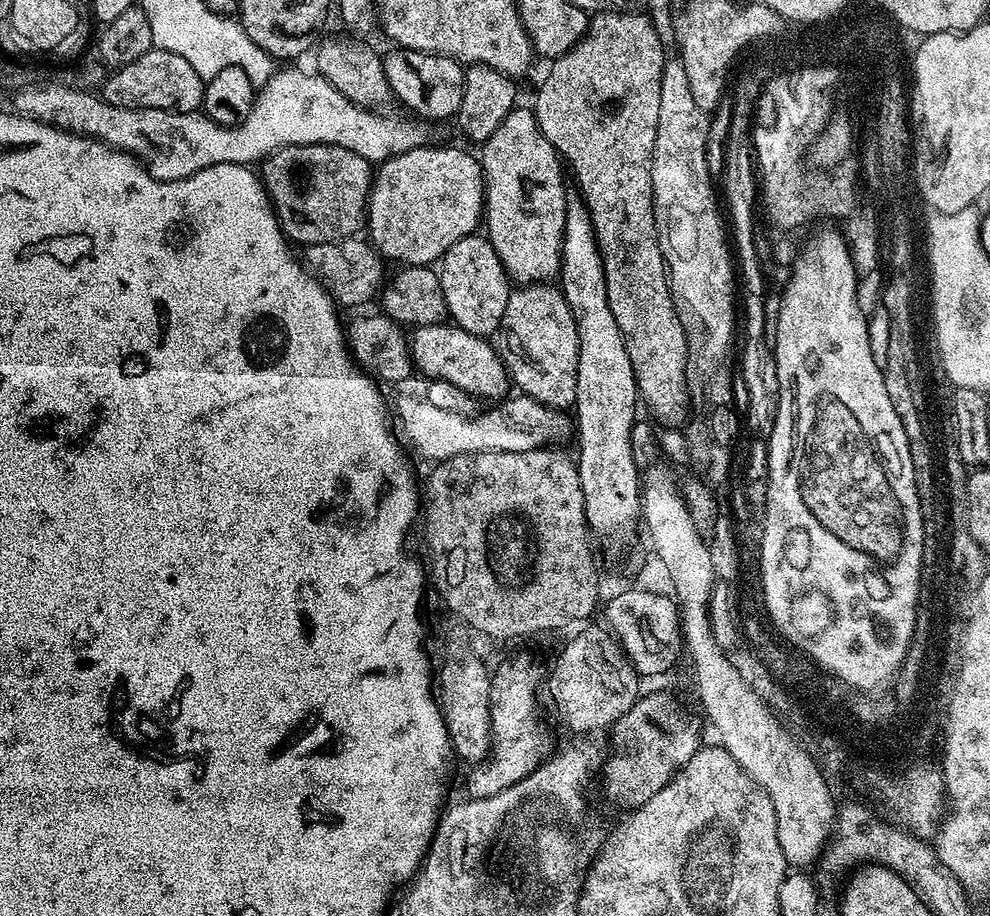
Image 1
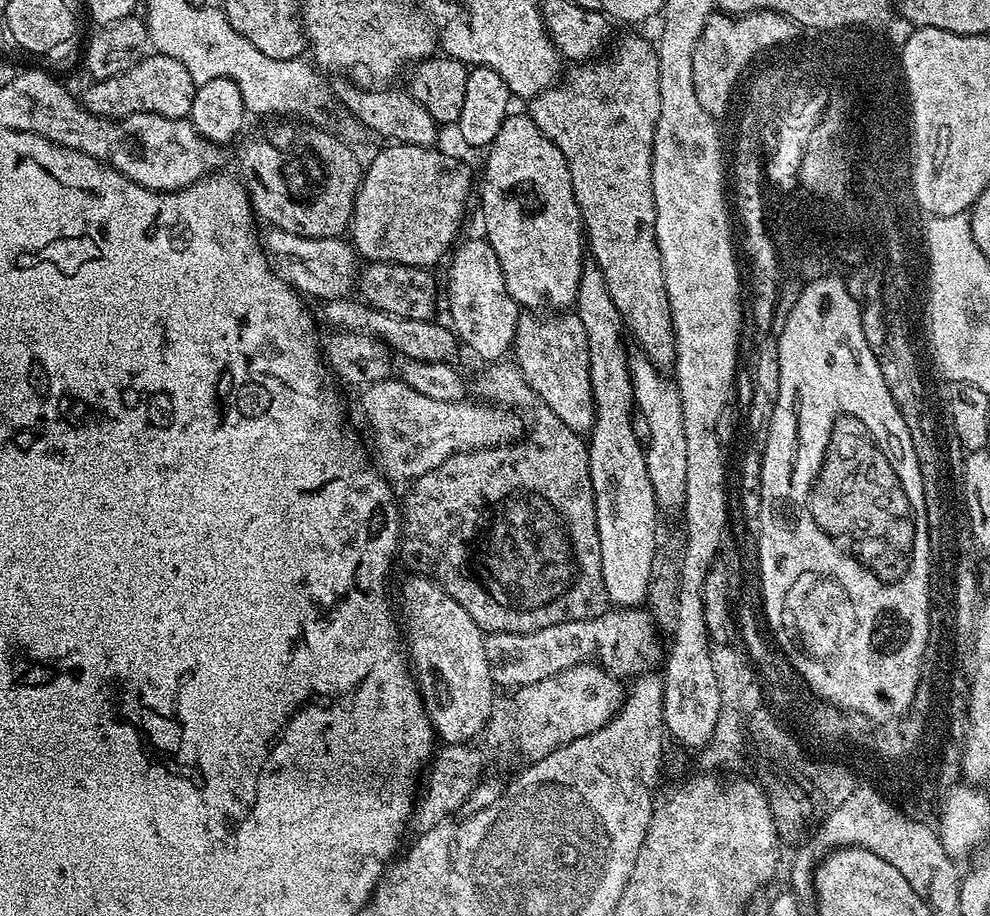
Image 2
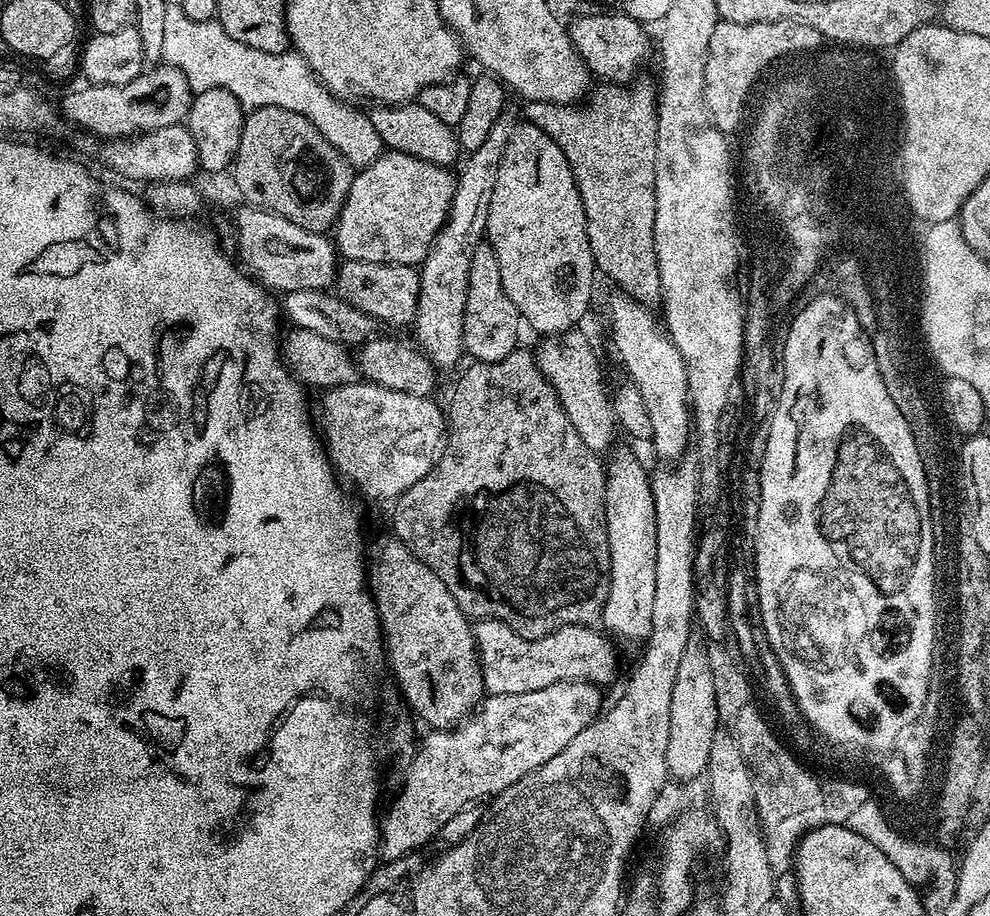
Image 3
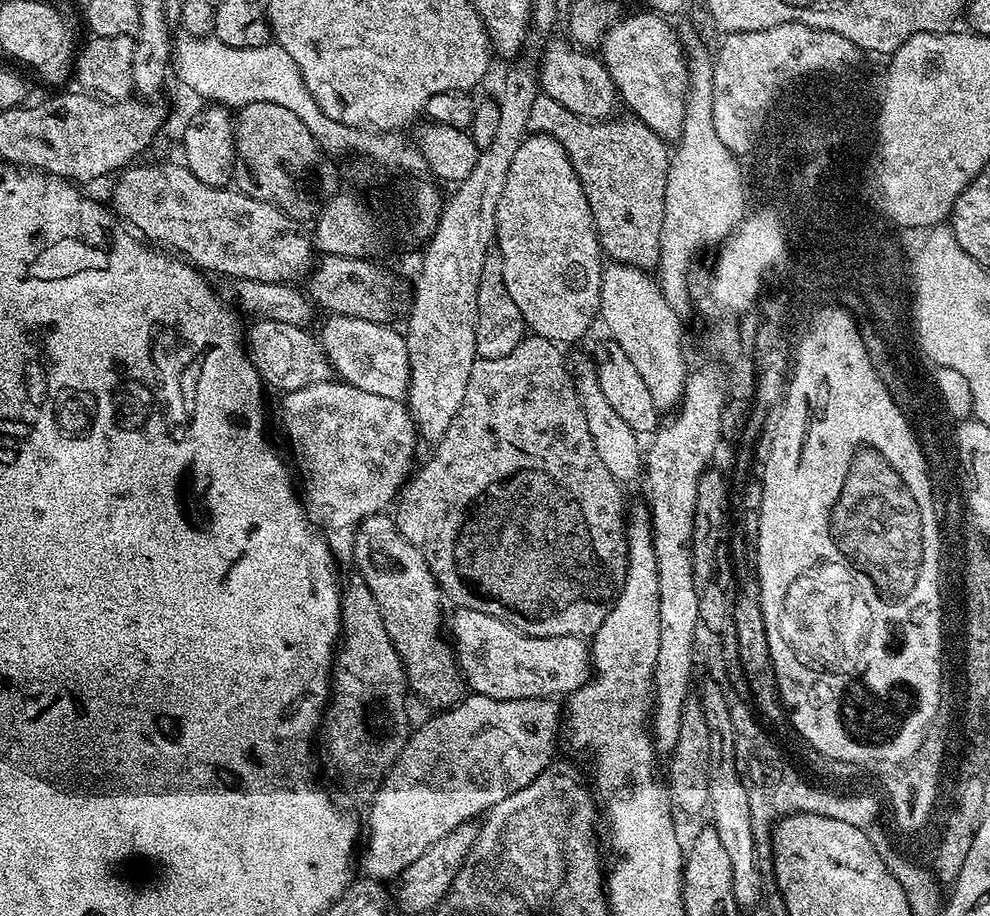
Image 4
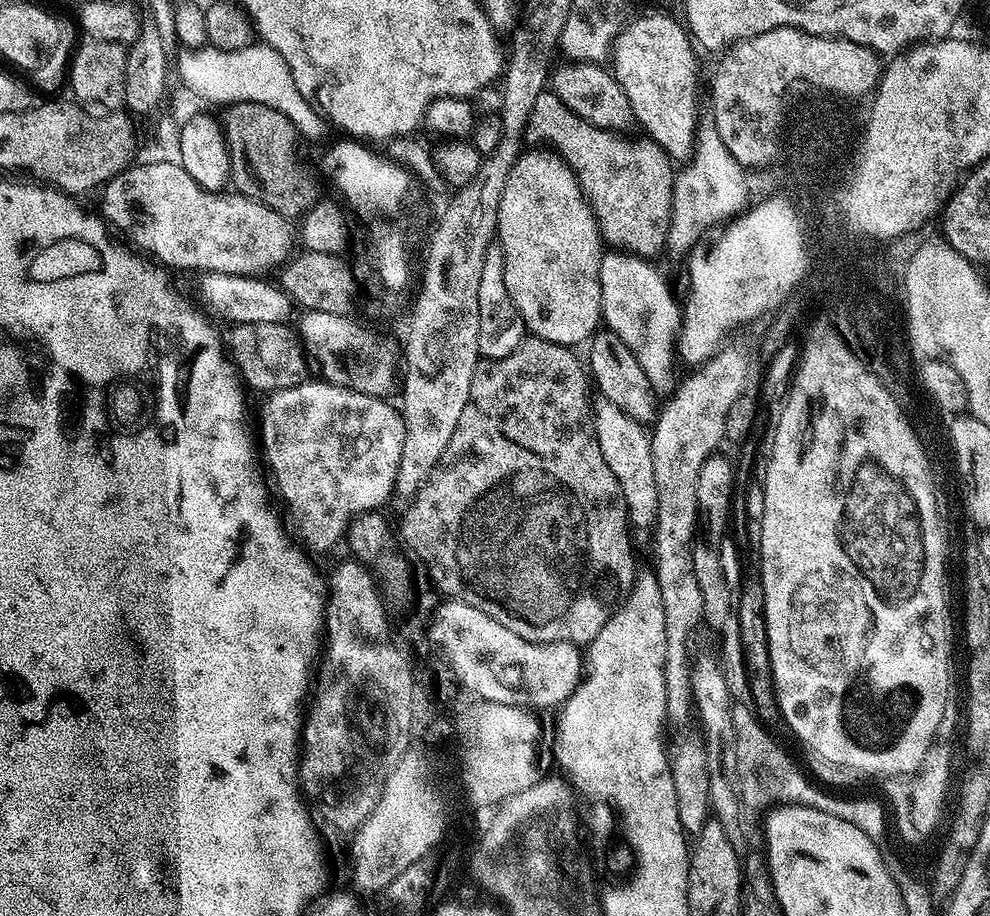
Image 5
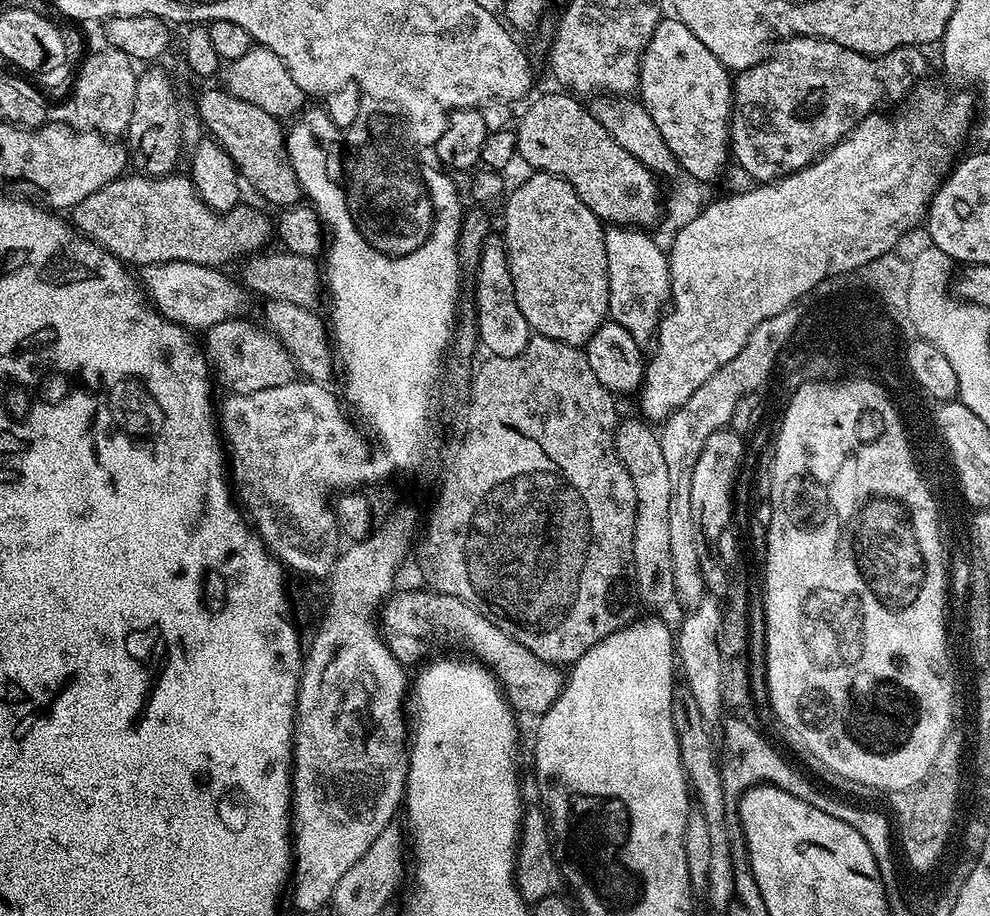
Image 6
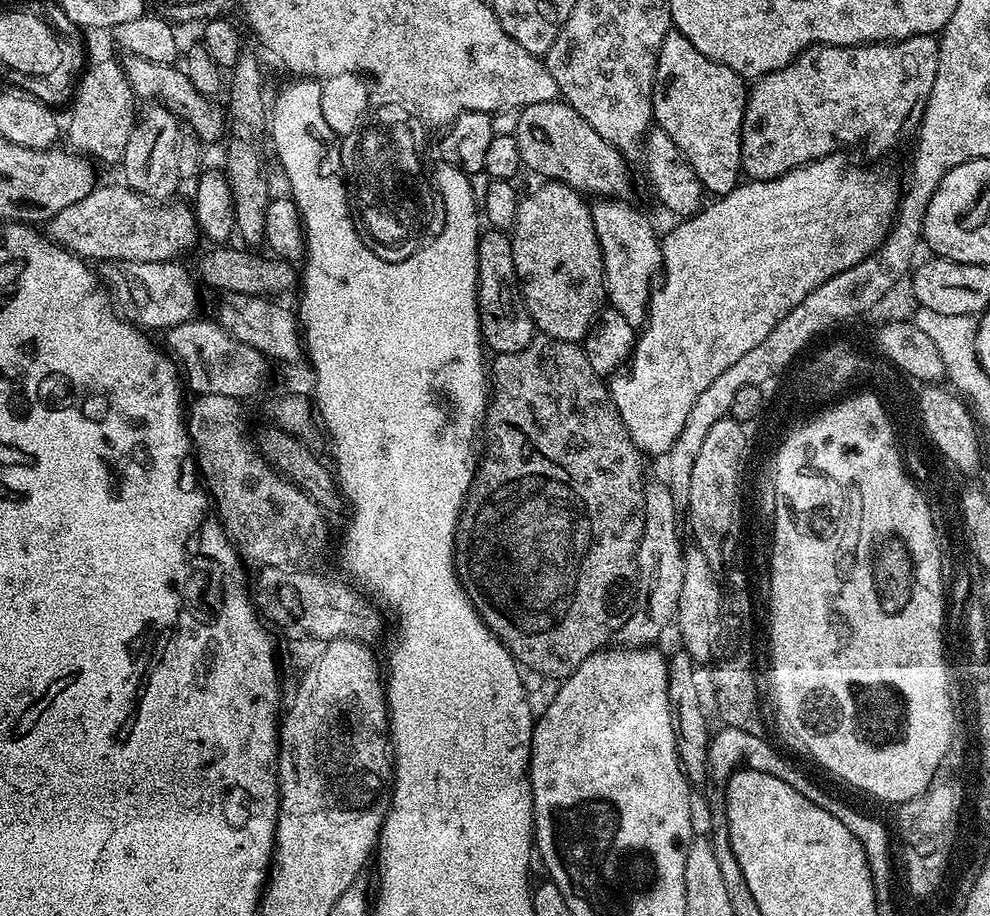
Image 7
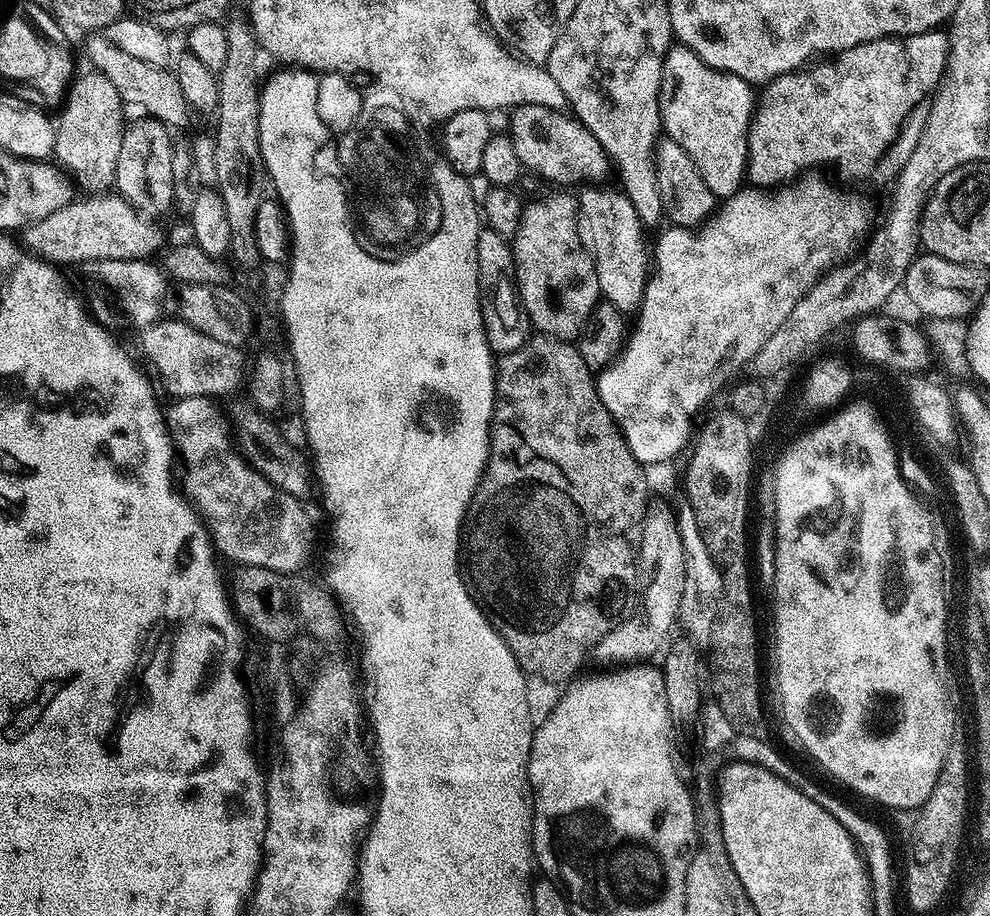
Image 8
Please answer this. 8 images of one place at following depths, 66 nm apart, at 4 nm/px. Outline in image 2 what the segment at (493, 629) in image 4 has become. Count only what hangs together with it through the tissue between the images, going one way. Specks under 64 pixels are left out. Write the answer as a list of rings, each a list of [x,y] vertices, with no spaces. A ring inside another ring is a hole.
[[[615,607],[605,609],[592,619],[555,623],[530,633],[489,633],[484,638],[484,649],[492,679],[499,687],[517,688],[536,684],[593,658],[612,676],[632,678],[663,659],[664,650],[660,648],[656,627],[655,617],[647,609]]]

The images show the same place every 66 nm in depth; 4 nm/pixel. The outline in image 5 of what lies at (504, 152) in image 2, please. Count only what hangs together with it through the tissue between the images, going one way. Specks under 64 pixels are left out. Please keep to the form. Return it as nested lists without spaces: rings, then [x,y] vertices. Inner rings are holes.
[[[550,150],[528,151],[516,159],[516,165],[510,170],[502,190],[504,206],[510,205],[512,196],[516,196],[512,200],[513,212],[501,210],[496,223],[495,239],[502,246],[506,266],[506,290],[510,290],[510,298],[531,335],[565,346],[583,345],[591,341],[602,324],[600,263],[606,245],[600,235],[596,215],[585,200],[580,184],[569,170],[567,162]]]

